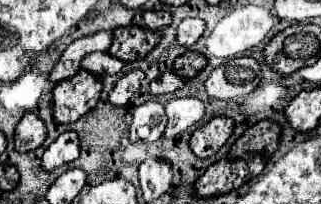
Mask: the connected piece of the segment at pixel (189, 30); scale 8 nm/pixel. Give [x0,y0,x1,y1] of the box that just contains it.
[176,19,204,47]

